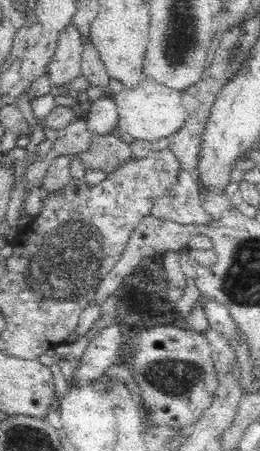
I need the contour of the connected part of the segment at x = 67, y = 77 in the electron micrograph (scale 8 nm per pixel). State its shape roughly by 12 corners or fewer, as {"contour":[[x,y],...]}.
{"contour":[[70,22],[47,66],[50,86],[81,74],[83,40]]}

